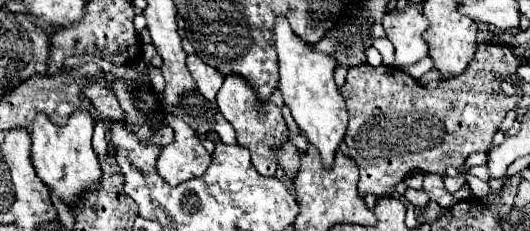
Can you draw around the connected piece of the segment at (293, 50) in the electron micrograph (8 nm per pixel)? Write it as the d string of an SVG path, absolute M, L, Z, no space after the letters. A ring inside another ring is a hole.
M278 16L274 24L274 46L278 52L280 66L280 82L278 90L282 92L284 104L290 108L294 122L300 132L308 138L308 142L320 152L324 168L332 168L334 156L338 152L340 142L344 140L348 126L346 102L334 84L334 66L332 56L324 52L316 52L312 46L302 42L292 30L286 18Z

